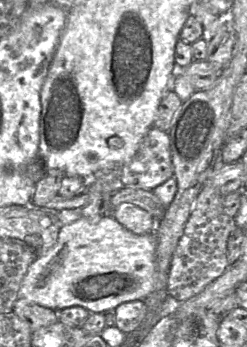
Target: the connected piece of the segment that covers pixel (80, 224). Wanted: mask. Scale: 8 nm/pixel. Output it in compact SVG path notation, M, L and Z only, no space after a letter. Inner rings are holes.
M80 216L60 229L57 242L31 263L18 297L59 310L81 306L93 313L113 311L123 302L145 300L156 286L155 233L135 234L113 216L98 221Z

